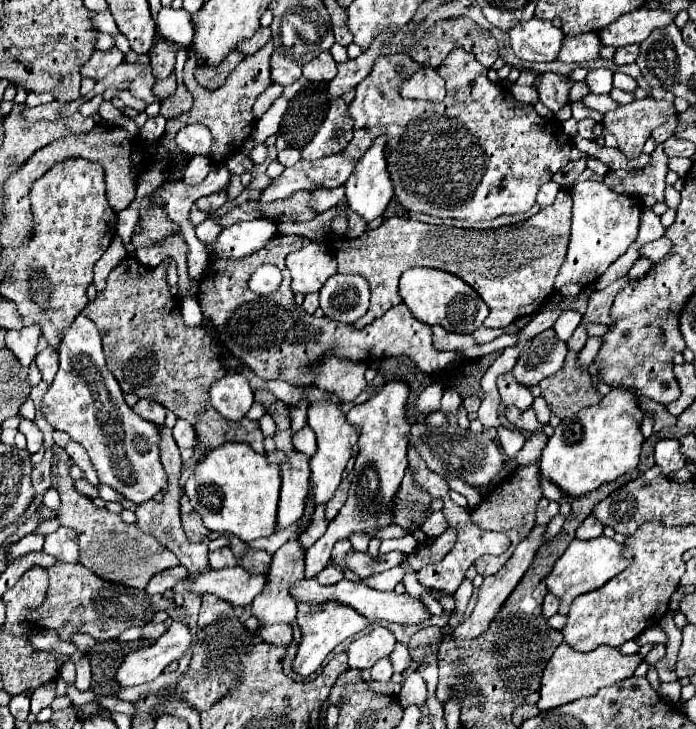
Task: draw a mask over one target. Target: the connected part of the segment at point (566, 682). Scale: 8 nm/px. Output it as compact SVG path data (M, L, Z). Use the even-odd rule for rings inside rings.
M559 645L559 649L555 649L553 657L549 659L545 671L543 671L543 679L541 679L541 699L537 703L537 707L541 711L549 711L553 707L571 703L575 699L581 697L591 697L595 695L601 687L609 687L615 685L621 679L627 679L633 675L633 671L637 669L637 665L643 659L639 655L623 655L613 647L601 645L595 651L589 653L579 653L575 649L571 649L569 645Z

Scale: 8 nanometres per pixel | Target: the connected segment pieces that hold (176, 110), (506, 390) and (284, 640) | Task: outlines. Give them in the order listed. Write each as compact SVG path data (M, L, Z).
M179 83L177 91L171 97L167 97L165 101L161 101L161 115L167 117L167 119L171 119L171 117L187 113L191 107L193 107L193 97L185 89L185 85Z
M507 373L505 377L499 379L499 395L501 395L501 401L503 405L515 405L517 409L525 411L533 405L533 395L529 391L529 387L525 385L519 385L511 373Z
M273 624L268 627L261 627L258 634L262 640L274 645L287 645L293 639L293 632L287 624Z

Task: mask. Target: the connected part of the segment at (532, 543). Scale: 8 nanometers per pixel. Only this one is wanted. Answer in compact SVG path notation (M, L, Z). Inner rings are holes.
M535 525L533 531L531 531L531 533L517 545L517 549L515 549L515 553L511 555L511 559L509 559L509 561L507 561L495 575L485 577L483 585L479 587L479 601L477 601L477 605L475 605L471 617L467 617L467 619L465 619L461 625L457 625L455 631L453 631L453 637L455 637L455 639L471 639L471 637L477 637L477 635L481 635L481 633L489 627L491 619L495 617L495 613L499 611L499 607L503 605L503 601L509 597L509 593L515 589L517 581L523 577L523 573L525 573L527 567L531 565L535 551L543 545L545 531L547 531L545 525Z

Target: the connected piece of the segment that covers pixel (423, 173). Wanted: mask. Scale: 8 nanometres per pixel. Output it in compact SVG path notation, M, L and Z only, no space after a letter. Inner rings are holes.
M453 49L445 59L443 63L437 67L437 73L445 79L447 83L447 97L441 101L441 103L433 103L433 101L419 101L419 99L403 99L399 89L401 89L401 77L409 77L409 73L415 73L417 69L421 69L419 63L415 63L413 59L405 57L405 55L383 55L375 61L373 65L373 73L369 73L369 77L365 77L359 85L357 85L357 95L355 99L351 101L349 105L349 117L353 117L353 123L355 123L355 131L353 131L353 139L349 141L349 147L345 147L345 151L341 153L335 153L335 155L329 155L329 157L323 157L323 159L317 159L317 161L305 161L301 159L299 163L295 163L293 167L287 167L279 177L271 179L269 185L263 189L261 193L261 203L269 203L269 201L277 201L277 199L287 199L291 197L295 191L301 191L301 189L333 189L333 187L341 187L349 175L351 175L351 169L353 165L357 163L357 157L361 157L361 153L365 153L365 149L369 149L369 145L385 135L389 137L389 145L385 147L385 161L389 165L389 175L393 177L393 191L395 191L395 199L397 203L401 203L407 211L419 211L419 213L425 213L425 215L433 215L433 217L453 217L453 219L467 219L467 221L481 221L481 219L495 219L499 215L513 215L513 213L525 213L527 209L533 207L535 203L535 195L539 191L539 187L549 181L553 177L555 171L559 171L567 161L569 161L569 151L573 147L573 141L571 137L567 137L563 131L557 131L549 119L537 115L537 111L533 109L533 105L527 105L527 103L521 103L521 101L515 101L513 95L509 93L507 87L497 87L493 81L487 79L487 67L483 67L477 57L473 57L473 53L465 51L465 49ZM395 65L401 65L403 67L403 73L397 75L395 73Z

